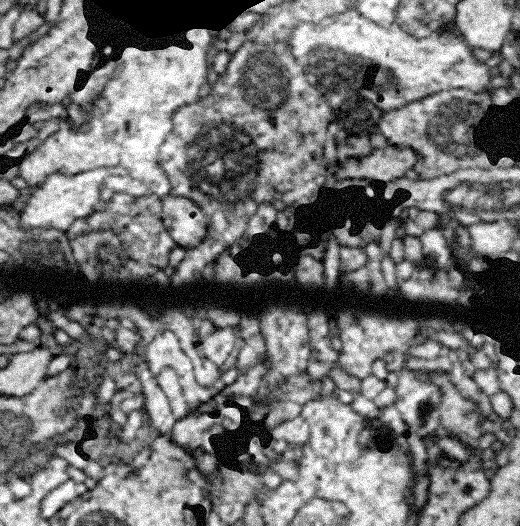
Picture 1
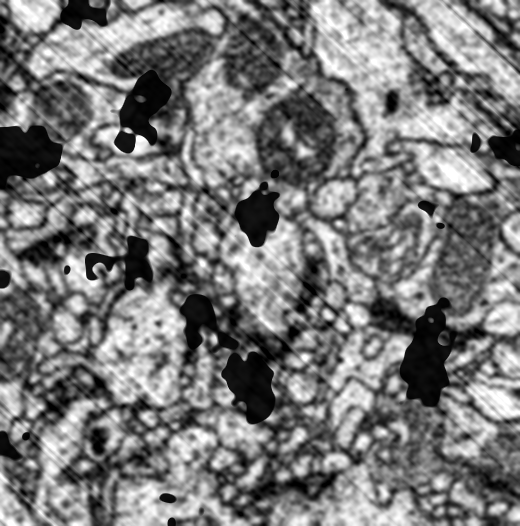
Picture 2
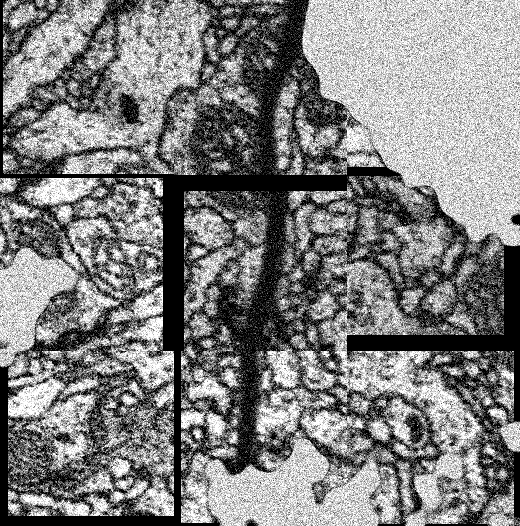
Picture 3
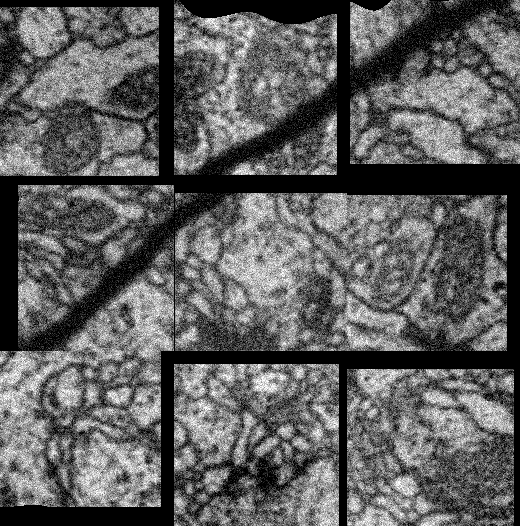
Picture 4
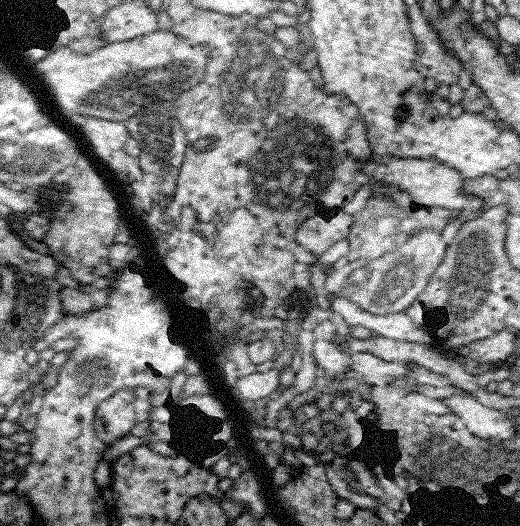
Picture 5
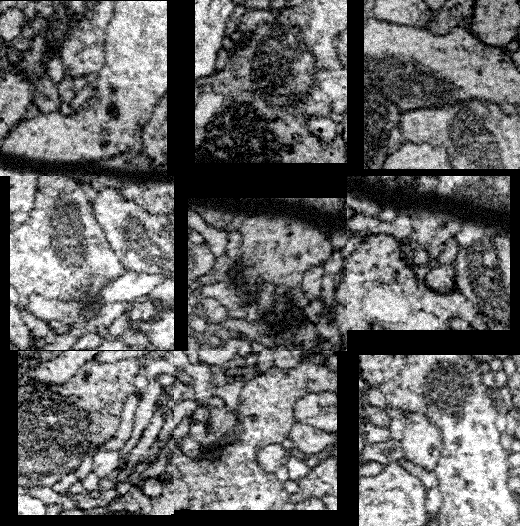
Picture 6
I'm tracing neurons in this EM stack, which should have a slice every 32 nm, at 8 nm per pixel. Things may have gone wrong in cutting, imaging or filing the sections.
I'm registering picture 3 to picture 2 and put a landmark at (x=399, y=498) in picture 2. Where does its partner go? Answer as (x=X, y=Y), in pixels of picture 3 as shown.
(x=161, y=482)

